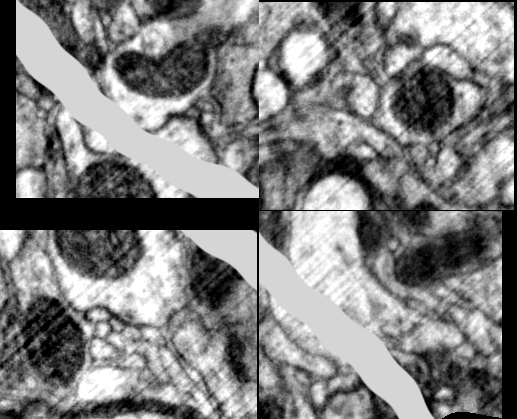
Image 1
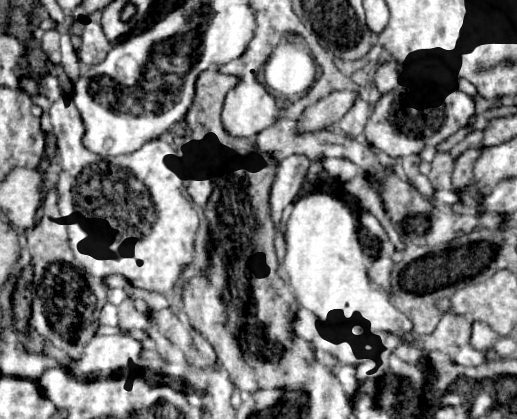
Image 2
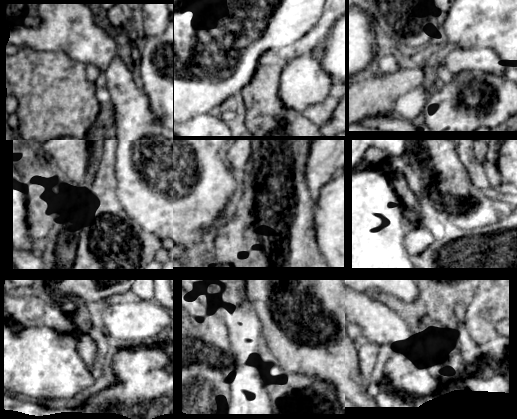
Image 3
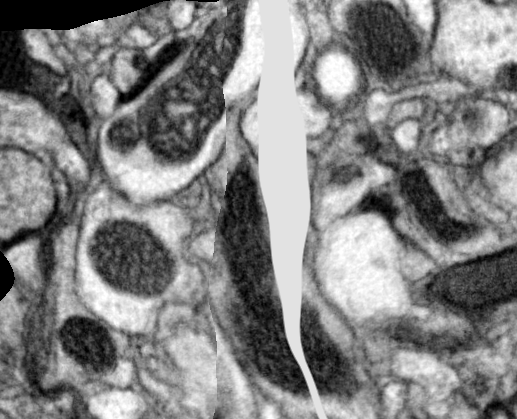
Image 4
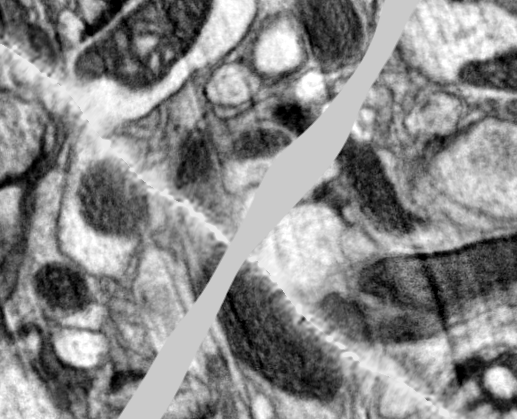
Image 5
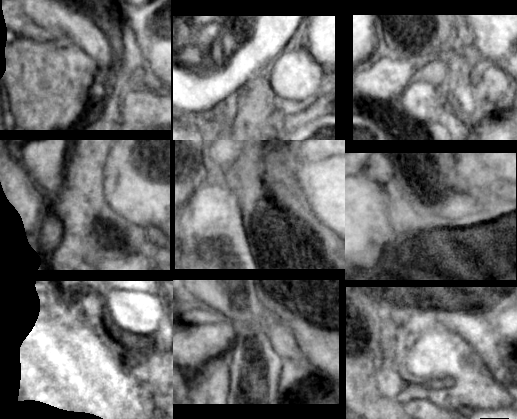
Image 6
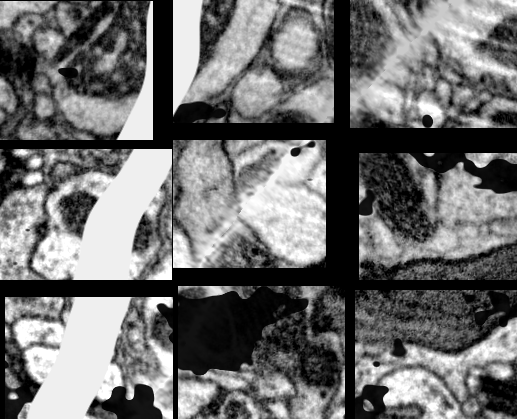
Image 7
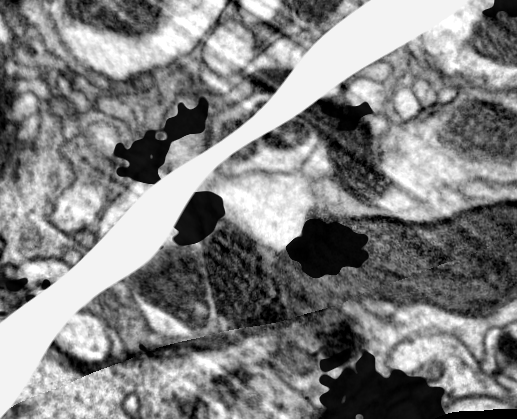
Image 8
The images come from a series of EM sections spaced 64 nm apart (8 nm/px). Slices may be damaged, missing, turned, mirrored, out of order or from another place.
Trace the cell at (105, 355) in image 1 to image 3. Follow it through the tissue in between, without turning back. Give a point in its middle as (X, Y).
(143, 287)

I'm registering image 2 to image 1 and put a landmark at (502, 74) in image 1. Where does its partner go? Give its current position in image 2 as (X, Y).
(495, 84)

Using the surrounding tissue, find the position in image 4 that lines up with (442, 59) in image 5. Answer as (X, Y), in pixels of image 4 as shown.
(479, 64)

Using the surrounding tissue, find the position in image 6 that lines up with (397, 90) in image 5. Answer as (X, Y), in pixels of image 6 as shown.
(453, 67)

